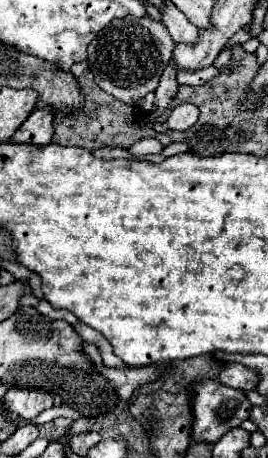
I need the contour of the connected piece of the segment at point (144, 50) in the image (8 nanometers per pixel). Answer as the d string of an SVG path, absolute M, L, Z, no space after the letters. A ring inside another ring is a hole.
M127 16L105 26L95 40L89 44L89 70L95 76L99 88L117 100L137 106L147 92L157 88L157 82L171 60L171 52L175 48L173 38L167 28L153 18L135 18Z

